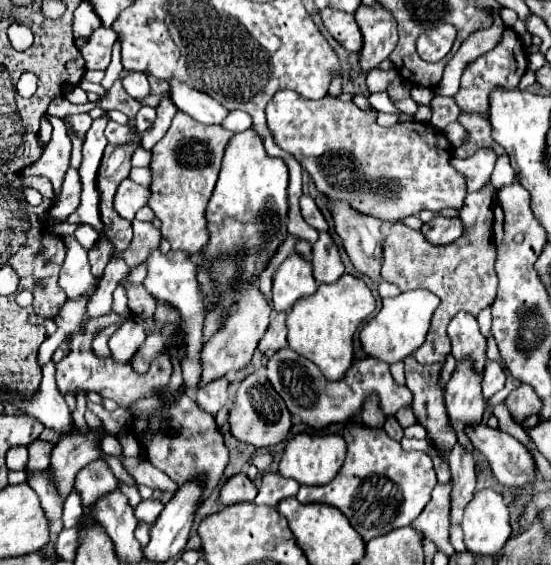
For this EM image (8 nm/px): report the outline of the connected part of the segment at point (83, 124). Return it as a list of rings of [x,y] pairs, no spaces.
[[[82,113],[82,115],[68,115],[66,121],[68,121],[70,129],[74,131],[74,135],[84,141],[84,135],[86,135],[86,131],[88,131],[90,125],[92,125],[90,115],[88,115],[88,113]]]

